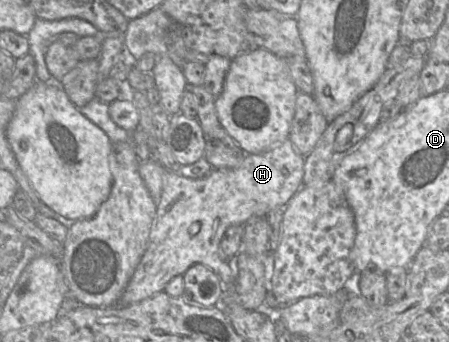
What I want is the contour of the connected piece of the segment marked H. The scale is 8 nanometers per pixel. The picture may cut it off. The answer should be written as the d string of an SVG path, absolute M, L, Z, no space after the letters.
M286 139L283 142L276 144L275 146L271 147L270 149L264 152L255 153L255 154L248 153L244 161L242 162L242 164L236 168L224 168L224 169L213 168L212 171L203 178L199 178L199 179L186 178L179 175L176 172L171 172L169 174L166 174L164 170L164 183L163 183L161 199L157 206L156 217L154 219L154 223L151 229L147 249L144 255L142 256L136 270L134 271L134 274L130 279L125 291L123 292L117 306L128 306L133 303L140 302L148 297L151 297L158 292L164 291L165 286L173 277L177 275L183 275L191 266L195 264L202 264L209 267L220 278L223 285L226 285L227 283L235 282L235 278L233 277L231 268L228 265L228 260L224 260L220 256L219 246L223 235L225 234L226 230L231 226L245 225L248 221L250 221L253 218L266 216L271 210L277 207L284 207L289 202L289 200L296 194L296 192L303 184L304 165L305 165L304 156L301 155L296 150L295 146L289 141L289 139Z

